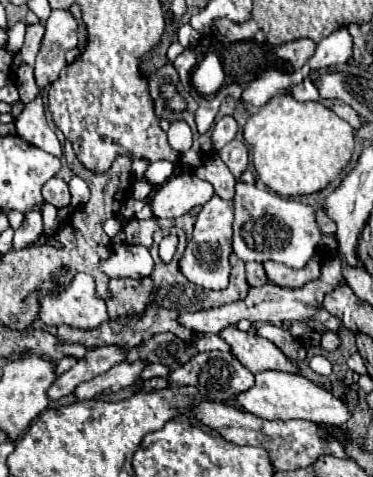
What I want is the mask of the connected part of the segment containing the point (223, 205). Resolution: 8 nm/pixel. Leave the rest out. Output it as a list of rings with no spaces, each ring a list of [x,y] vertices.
[[[214,195],[198,213],[192,239],[188,241],[188,247],[180,259],[180,271],[194,285],[200,285],[204,289],[226,289],[230,273],[228,255],[232,251],[232,221],[234,221],[234,203],[222,201],[218,195]]]

